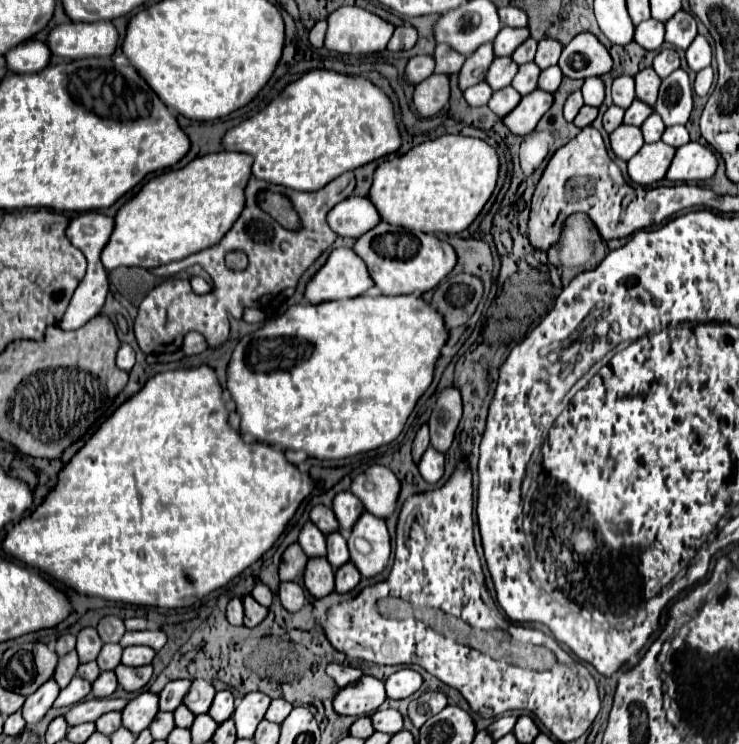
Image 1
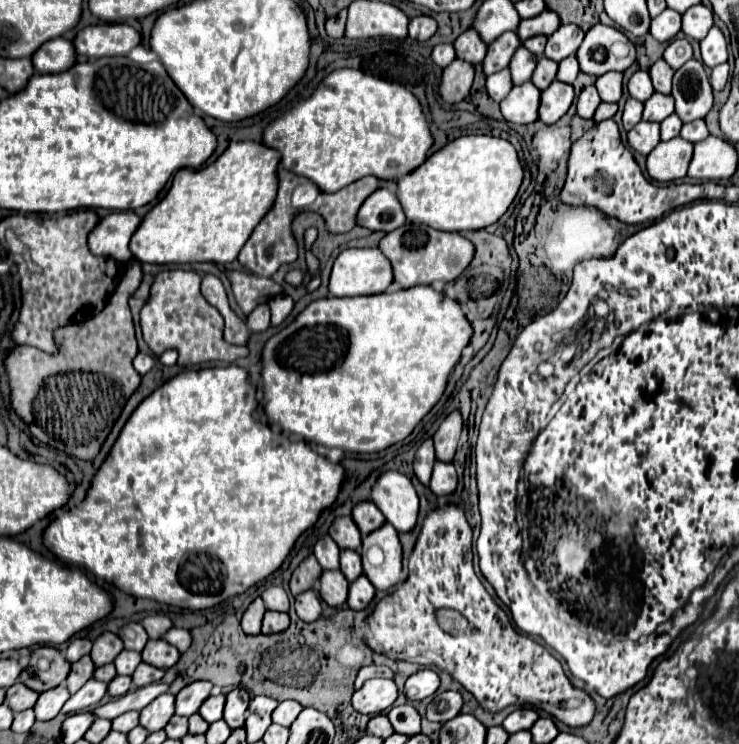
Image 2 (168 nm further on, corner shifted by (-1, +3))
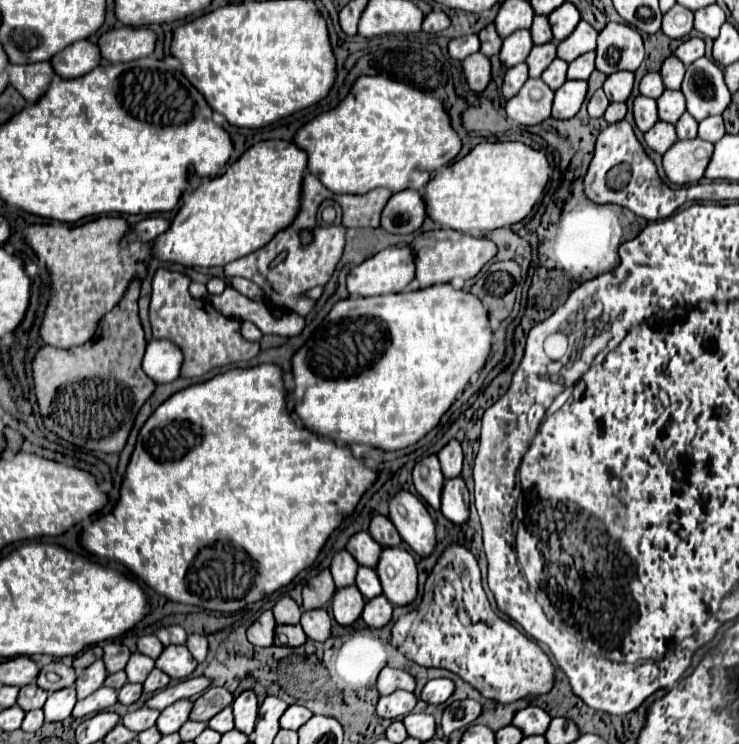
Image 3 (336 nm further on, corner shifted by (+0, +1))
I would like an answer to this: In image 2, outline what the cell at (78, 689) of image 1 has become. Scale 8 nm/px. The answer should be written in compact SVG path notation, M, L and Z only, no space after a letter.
M88 680L76 694L70 696L70 700L64 704L62 712L64 714L76 714L84 710L92 710L108 692L108 684L98 682L98 680Z

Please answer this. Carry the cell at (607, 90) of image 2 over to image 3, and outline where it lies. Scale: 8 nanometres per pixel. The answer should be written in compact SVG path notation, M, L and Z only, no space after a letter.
M613 72L607 76L603 90L611 102L625 102L633 90L633 72Z

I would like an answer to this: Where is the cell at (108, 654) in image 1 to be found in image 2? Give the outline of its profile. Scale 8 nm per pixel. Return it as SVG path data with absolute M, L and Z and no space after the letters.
M122 650L122 654L114 660L114 666L118 670L118 674L126 674L126 676L132 676L136 666L142 662L140 658L140 652L132 652L132 650Z

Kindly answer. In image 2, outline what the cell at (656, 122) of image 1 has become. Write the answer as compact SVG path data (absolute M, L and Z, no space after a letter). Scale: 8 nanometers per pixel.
M672 114L672 116L668 116L660 126L662 126L662 140L672 140L672 138L676 138L678 134L680 134L680 126L682 126L684 122L680 122L680 118L678 118L678 114Z

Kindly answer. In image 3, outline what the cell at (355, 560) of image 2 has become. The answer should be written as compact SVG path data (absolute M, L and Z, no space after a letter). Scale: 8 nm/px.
M359 566L359 570L357 570L357 578L355 578L355 586L357 586L359 592L365 596L365 600L369 600L371 596L381 594L379 578L375 576L375 570L373 570L373 568Z

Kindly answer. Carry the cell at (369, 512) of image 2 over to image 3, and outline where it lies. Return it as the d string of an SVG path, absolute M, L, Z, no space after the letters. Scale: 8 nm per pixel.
M379 514L373 516L369 522L369 534L381 546L399 546L401 544L401 536L397 534L395 526L391 524L391 520L387 516L379 516Z

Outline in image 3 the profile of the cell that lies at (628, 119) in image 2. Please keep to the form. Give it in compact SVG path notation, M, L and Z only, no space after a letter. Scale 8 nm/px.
M637 96L633 102L633 118L635 118L635 126L641 132L647 132L659 118L657 118L657 104L653 98L645 98L645 96Z

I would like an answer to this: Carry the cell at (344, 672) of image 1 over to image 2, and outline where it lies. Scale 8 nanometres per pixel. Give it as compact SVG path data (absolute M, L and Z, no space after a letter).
M364 666L364 668L360 668L354 686L360 688L370 678L394 678L394 672L388 666Z

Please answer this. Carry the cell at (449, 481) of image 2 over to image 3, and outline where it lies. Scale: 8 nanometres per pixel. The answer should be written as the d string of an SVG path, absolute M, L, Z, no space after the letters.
M447 478L441 492L441 512L455 524L469 518L469 492L463 478Z

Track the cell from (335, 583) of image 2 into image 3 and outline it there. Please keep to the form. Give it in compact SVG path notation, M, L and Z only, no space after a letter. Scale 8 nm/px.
M355 586L337 588L331 600L331 606L333 606L335 620L343 626L349 626L359 618L363 610L363 596Z

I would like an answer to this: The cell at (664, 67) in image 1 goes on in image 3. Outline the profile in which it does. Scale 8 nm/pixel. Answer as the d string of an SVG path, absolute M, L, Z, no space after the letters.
M689 38L681 42L681 46L673 52L685 66L691 64L695 58L701 58L705 54L705 44L701 38Z

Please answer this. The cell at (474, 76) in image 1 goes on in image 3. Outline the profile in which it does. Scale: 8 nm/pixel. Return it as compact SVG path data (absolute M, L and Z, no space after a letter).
M517 30L503 40L499 60L507 68L517 66L519 62L523 62L527 58L527 52L531 52L531 48L533 48L533 42L531 42L529 30Z

